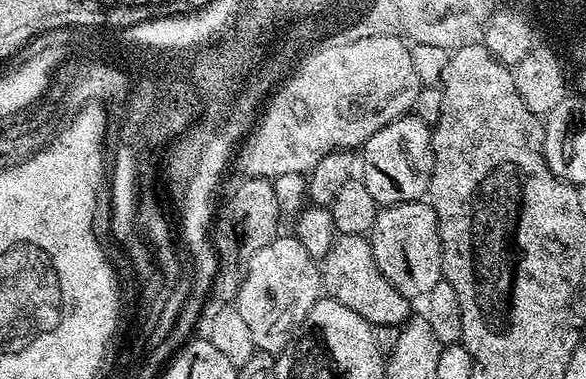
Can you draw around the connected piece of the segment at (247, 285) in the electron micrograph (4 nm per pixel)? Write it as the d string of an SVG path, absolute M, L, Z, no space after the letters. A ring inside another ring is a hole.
M276 236L245 263L235 293L235 306L249 326L256 350L279 354L291 341L305 315L320 300L322 272L296 236Z

